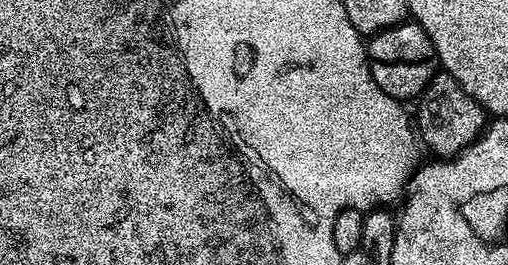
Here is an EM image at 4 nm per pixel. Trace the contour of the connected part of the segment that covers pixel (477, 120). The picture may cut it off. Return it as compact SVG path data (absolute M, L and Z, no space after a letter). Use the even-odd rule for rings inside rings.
M444 72L433 75L424 92L416 99L415 130L420 141L438 159L454 158L463 153L487 125L487 112L455 80L455 76Z

